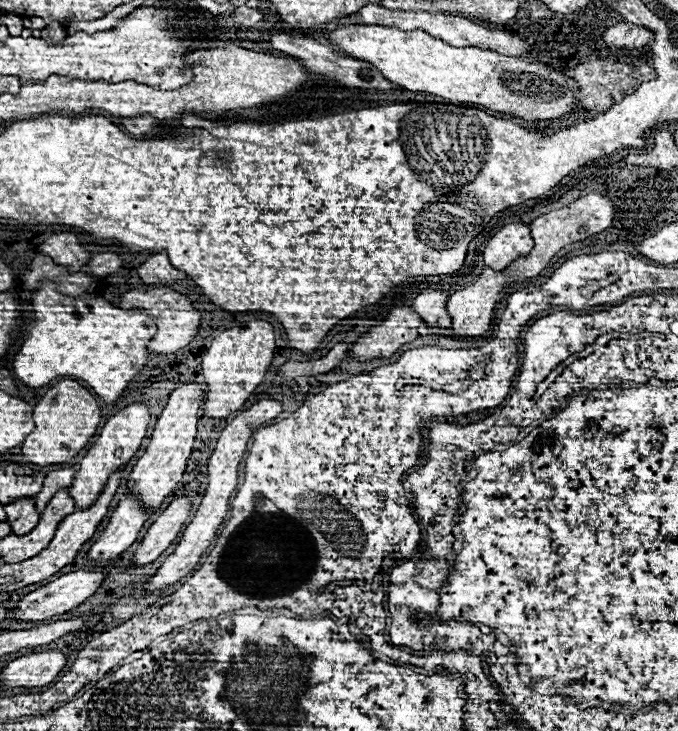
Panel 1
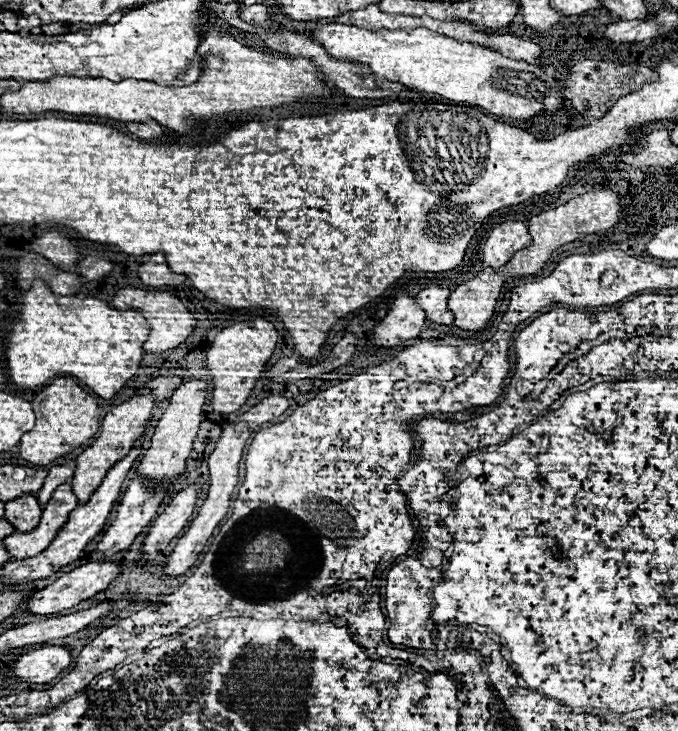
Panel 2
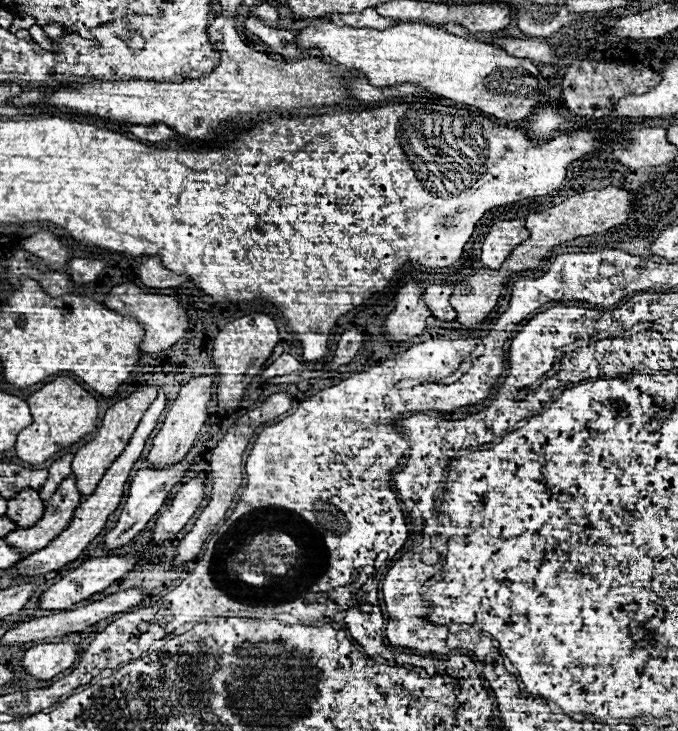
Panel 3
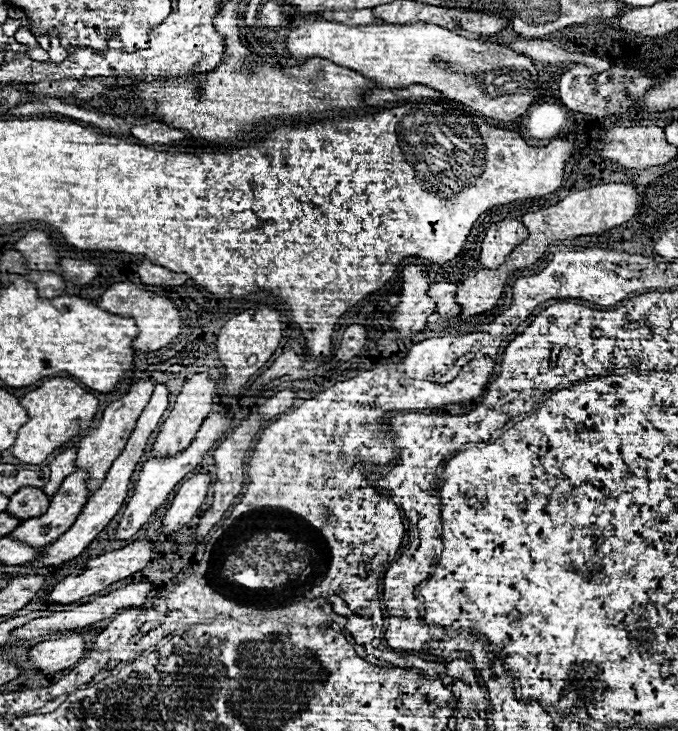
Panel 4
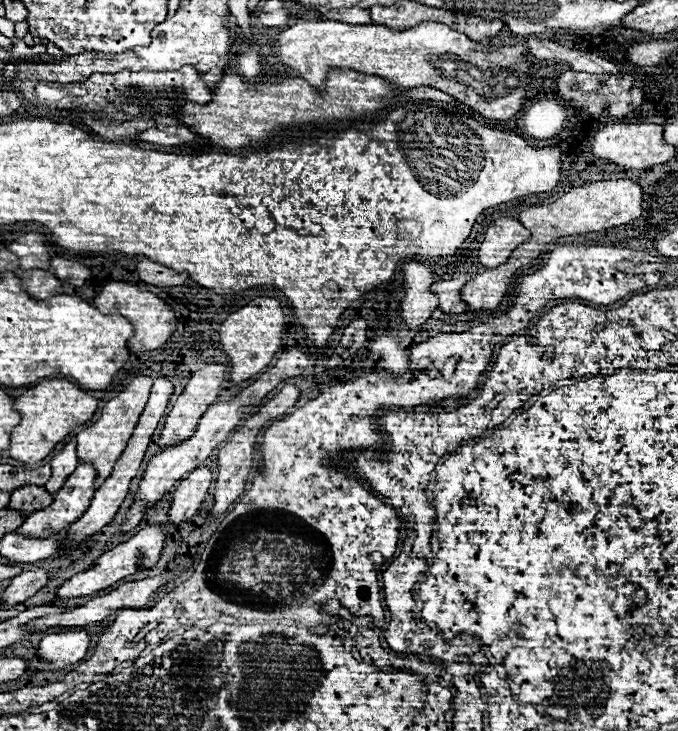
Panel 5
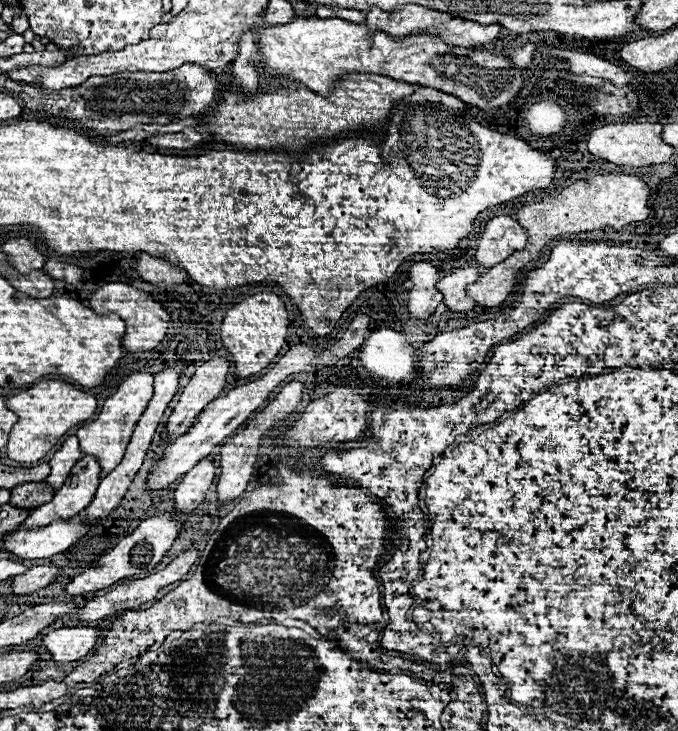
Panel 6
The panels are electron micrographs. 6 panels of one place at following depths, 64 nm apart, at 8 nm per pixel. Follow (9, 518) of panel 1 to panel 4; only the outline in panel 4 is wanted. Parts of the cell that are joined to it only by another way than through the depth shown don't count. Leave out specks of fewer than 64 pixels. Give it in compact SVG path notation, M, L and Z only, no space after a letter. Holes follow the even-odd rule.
M34 486L20 488L10 496L10 504L6 510L12 512L12 516L20 516L20 520L28 520L30 516L38 516L38 512L46 512L50 504L50 498Z

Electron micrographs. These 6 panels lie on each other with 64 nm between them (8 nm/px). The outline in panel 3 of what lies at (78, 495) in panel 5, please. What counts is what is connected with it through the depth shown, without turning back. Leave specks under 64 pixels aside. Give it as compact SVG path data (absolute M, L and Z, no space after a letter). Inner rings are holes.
M68 476L56 490L56 494L48 500L44 516L30 528L18 528L10 532L4 540L14 544L14 548L22 548L22 552L34 554L38 548L46 548L54 536L64 532L66 524L74 516L78 504L82 502L82 494L76 488L76 478Z

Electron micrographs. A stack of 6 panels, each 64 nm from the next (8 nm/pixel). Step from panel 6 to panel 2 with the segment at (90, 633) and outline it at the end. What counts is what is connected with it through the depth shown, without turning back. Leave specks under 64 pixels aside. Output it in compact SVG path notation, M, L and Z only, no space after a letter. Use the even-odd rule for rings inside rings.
M42 646L20 656L12 668L12 676L30 684L48 684L64 668L72 664L70 648L66 646Z

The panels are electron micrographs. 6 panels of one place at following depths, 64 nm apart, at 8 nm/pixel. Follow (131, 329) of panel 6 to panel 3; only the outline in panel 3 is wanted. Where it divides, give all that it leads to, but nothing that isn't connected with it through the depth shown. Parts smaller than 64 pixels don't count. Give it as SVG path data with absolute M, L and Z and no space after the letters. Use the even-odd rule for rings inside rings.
M120 284L120 286L114 286L110 290L110 294L106 294L106 300L104 300L104 306L118 312L118 314L124 314L124 316L132 316L140 322L140 326L144 328L144 338L142 342L138 344L138 348L146 354L154 354L154 352L162 352L166 348L170 348L172 344L176 344L184 332L188 330L188 320L186 320L186 314L184 310L178 306L178 302L172 298L172 296L164 296L164 294L150 294L142 288L138 288L136 284Z

